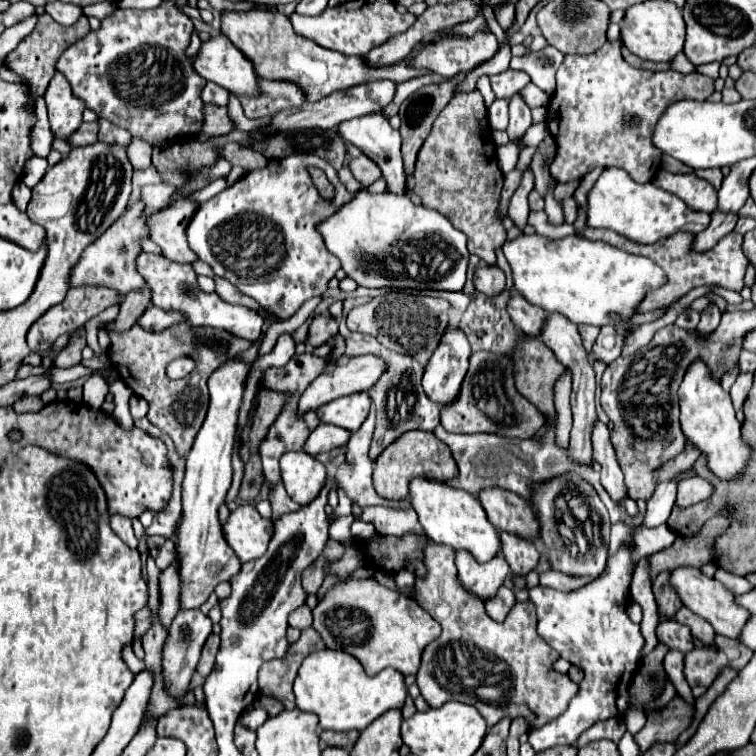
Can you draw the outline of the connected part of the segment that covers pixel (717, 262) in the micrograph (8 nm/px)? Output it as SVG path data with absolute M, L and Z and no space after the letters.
M585 228L581 232L583 238L587 240L601 240L601 242L607 242L615 248L621 248L629 254L639 254L639 256L647 256L651 258L653 262L657 262L665 274L667 274L667 288L661 288L659 292L647 296L647 300L643 300L643 308L641 312L647 312L647 310L653 310L653 308L659 308L659 306L669 306L673 302L677 302L679 298L683 298L689 290L697 288L697 286L705 286L705 284L717 284L717 286L723 286L723 288L729 288L729 290L735 290L735 292L741 292L743 288L743 276L745 276L745 270L747 270L747 256L743 254L741 250L741 242L743 242L743 236L737 234L737 232L731 232L727 236L723 236L711 250L707 252L695 252L693 250L693 238L695 234L691 232L675 232L655 244L649 244L649 246L639 246L639 244L631 244L631 240L623 240L619 234L611 232L611 230L593 230L593 228Z

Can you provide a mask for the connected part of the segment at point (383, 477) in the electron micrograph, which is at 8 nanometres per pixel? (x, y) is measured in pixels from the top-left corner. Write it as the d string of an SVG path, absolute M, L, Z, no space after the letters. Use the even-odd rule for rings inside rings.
M407 432L407 436L399 438L391 448L385 448L385 452L375 462L373 472L373 486L379 496L387 500L407 500L409 498L409 482L413 478L427 478L435 482L449 482L451 478L459 476L457 464L449 452L449 448L435 438L433 432Z

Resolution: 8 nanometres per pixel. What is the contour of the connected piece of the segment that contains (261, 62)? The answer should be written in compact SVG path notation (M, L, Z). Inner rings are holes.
M249 10L249 12L225 12L223 14L223 34L239 48L249 62L255 68L255 74L263 80L285 80L299 86L305 94L307 102L317 102L321 98L327 98L333 92L347 90L359 84L367 84L373 80L391 80L395 84L407 82L415 76L429 74L429 70L417 70L411 68L409 62L413 56L409 54L405 60L393 66L373 68L365 62L365 58L359 56L343 56L341 52L331 52L321 48L319 44L311 42L309 38L297 34L289 22L287 16L279 12L261 12L261 10Z

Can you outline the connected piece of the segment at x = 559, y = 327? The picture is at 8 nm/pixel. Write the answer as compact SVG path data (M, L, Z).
M547 314L547 328L543 328L541 340L553 350L555 358L571 370L573 378L573 392L571 392L571 410L573 410L573 430L571 430L571 444L569 444L569 458L581 466L591 466L593 456L591 456L591 430L597 422L597 412L595 412L595 372L589 362L589 356L581 344L577 326L571 324L565 316L555 316Z

